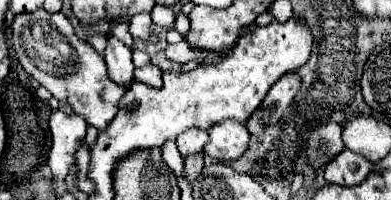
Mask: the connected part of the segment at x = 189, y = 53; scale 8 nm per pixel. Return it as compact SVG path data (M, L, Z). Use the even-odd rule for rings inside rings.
M182 40L182 42L178 42L178 44L170 44L170 46L166 48L166 56L168 56L172 62L176 62L176 64L184 64L184 62L196 58L196 56L194 56L194 48L192 48L186 40Z

